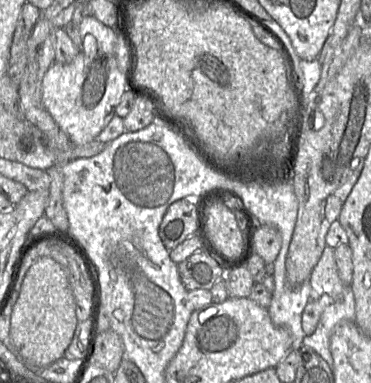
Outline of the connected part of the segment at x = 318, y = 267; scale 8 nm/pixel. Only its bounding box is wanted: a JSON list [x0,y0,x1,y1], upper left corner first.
[302,246,355,367]

